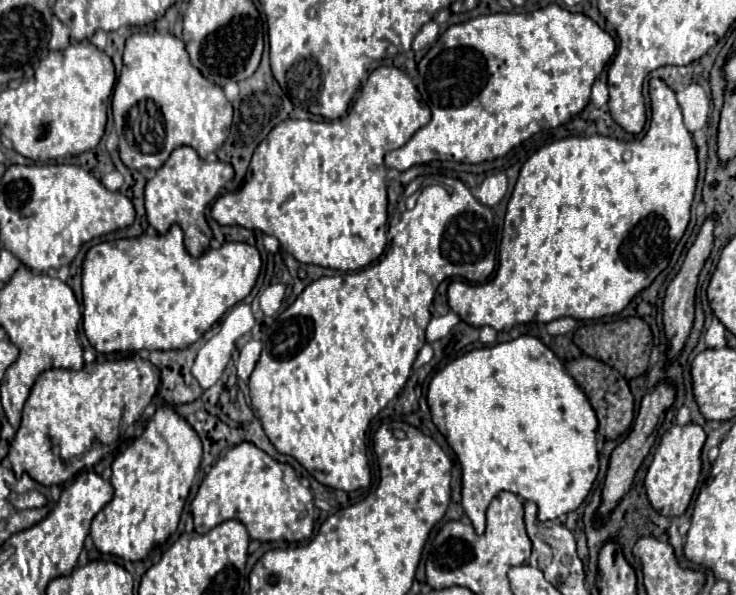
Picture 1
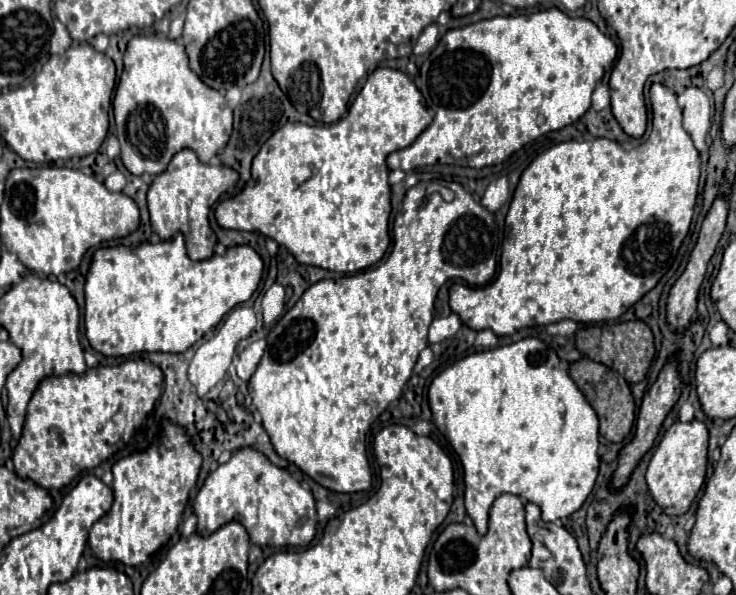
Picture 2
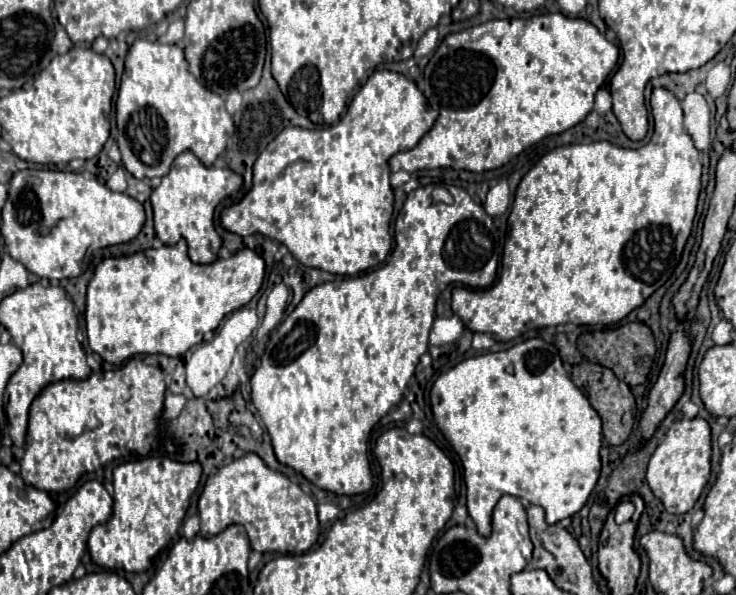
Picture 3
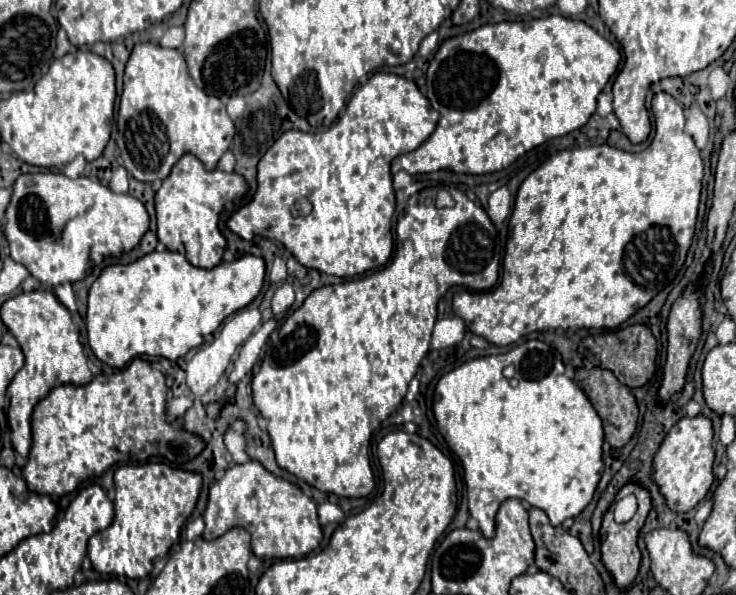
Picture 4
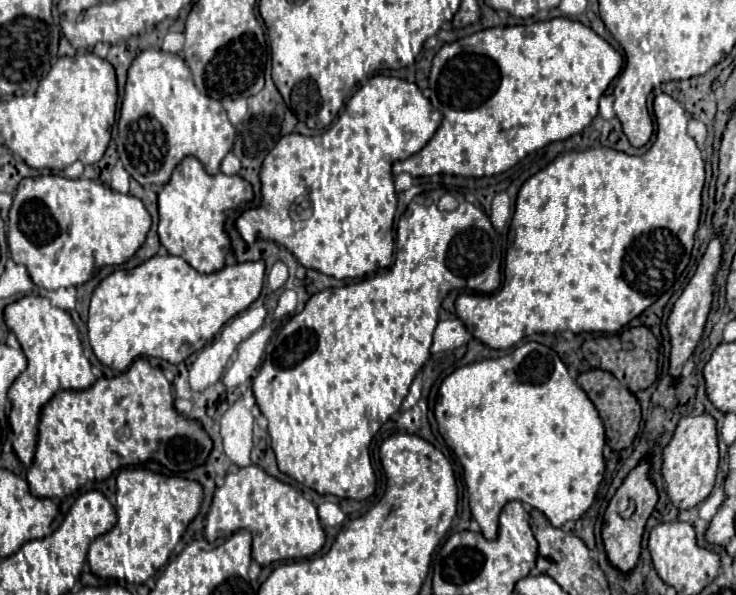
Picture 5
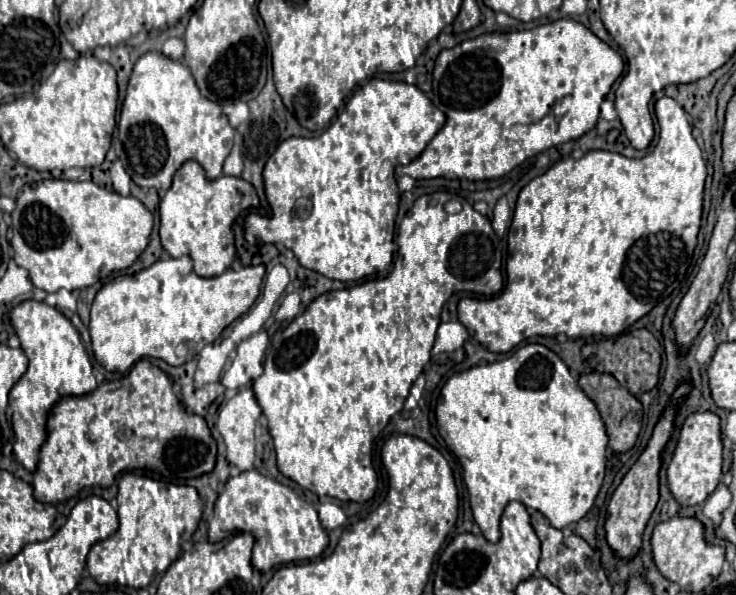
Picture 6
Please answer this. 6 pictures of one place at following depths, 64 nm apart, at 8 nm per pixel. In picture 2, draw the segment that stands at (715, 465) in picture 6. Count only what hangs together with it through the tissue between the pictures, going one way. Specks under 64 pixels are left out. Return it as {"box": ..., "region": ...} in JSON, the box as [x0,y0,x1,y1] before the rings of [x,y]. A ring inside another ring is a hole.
{"box":[646,420,708,516],"region":[[[698,420],[676,422],[666,430],[664,438],[660,440],[660,444],[652,454],[652,460],[646,472],[648,490],[656,500],[656,504],[664,510],[664,514],[680,516],[690,508],[698,490],[704,484],[706,454],[708,454],[708,430],[704,422],[698,422]]]}

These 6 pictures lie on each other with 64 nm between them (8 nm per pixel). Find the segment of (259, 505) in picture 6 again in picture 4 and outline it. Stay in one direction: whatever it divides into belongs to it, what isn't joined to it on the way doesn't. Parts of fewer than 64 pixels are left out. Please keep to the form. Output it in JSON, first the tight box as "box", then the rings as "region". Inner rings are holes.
{"box":[202,460,322,558],"region":[[[256,460],[228,468],[220,480],[210,484],[208,502],[206,502],[206,510],[204,510],[202,518],[206,524],[202,538],[206,538],[206,540],[214,540],[234,526],[246,528],[252,536],[252,552],[258,558],[300,558],[300,556],[306,556],[308,552],[316,550],[320,540],[322,540],[316,504],[296,484],[274,476]]]}

